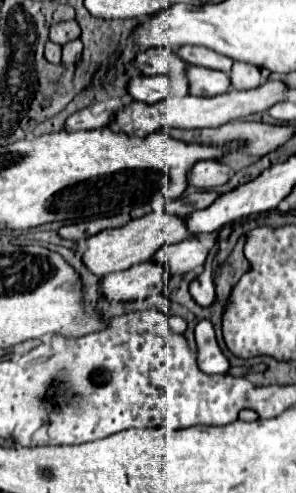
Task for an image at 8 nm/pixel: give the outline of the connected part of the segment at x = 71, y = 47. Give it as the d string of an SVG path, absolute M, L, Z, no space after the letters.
M80 38L70 40L70 42L66 42L62 46L62 62L74 62L74 60L80 58L80 54L82 54L82 42L80 42Z

